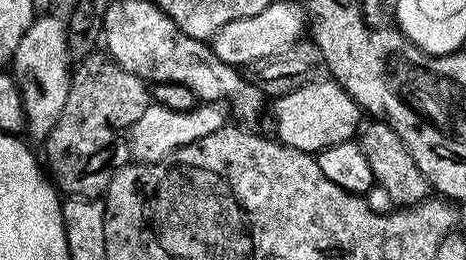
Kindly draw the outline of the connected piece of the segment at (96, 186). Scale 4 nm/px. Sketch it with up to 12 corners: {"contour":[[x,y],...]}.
{"contour":[[79,60],[42,143],[53,184],[103,196],[129,162],[149,84]]}

